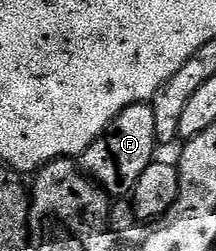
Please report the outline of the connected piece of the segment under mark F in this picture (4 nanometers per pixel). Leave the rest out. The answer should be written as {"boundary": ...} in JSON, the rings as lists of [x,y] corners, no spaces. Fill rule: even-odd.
{"boundary":[[[152,104],[129,105],[108,128],[80,154],[80,168],[91,181],[102,188],[114,199],[126,199],[133,194],[136,183],[140,183],[140,175],[148,171],[148,167],[156,159],[154,148],[160,142],[156,135],[156,115],[152,115]]]}

